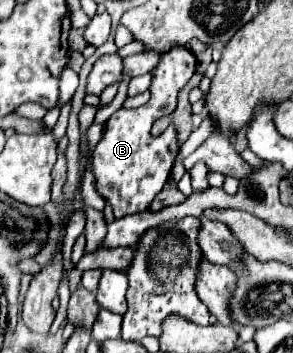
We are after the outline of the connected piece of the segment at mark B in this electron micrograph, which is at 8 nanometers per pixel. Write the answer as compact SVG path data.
M171 48L151 70L151 98L147 104L135 110L117 110L107 122L99 144L93 148L93 176L95 188L101 198L105 198L115 216L127 216L133 212L143 212L149 208L153 198L161 192L169 178L173 162L179 154L177 130L171 126L159 138L151 136L151 126L155 120L169 116L177 108L177 94L193 76L197 66L195 54L187 48Z

